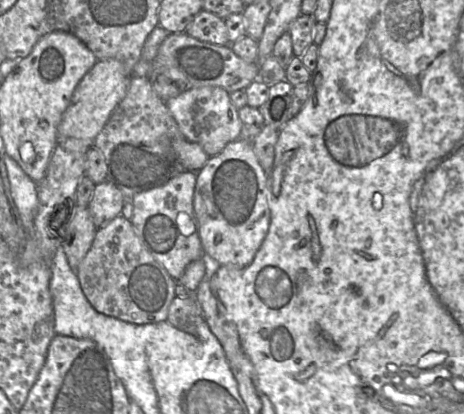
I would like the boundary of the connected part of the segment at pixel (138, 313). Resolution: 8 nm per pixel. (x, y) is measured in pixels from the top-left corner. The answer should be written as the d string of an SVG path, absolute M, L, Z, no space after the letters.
M123 215L97 228L93 243L75 272L95 310L126 322L147 324L165 321L176 296L176 281L151 255L131 220Z

